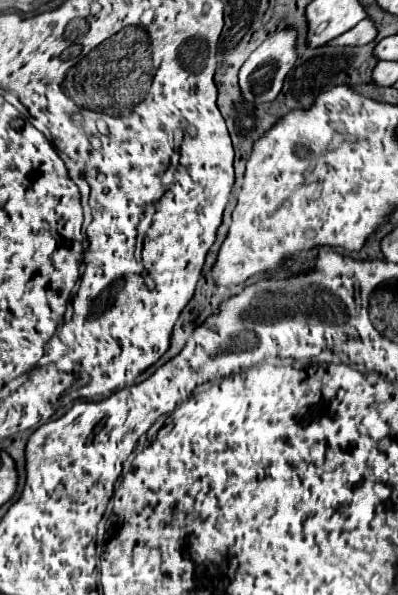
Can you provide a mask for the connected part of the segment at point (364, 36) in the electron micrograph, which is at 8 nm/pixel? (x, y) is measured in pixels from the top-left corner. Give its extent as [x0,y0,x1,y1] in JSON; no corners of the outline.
[329,19,377,45]

